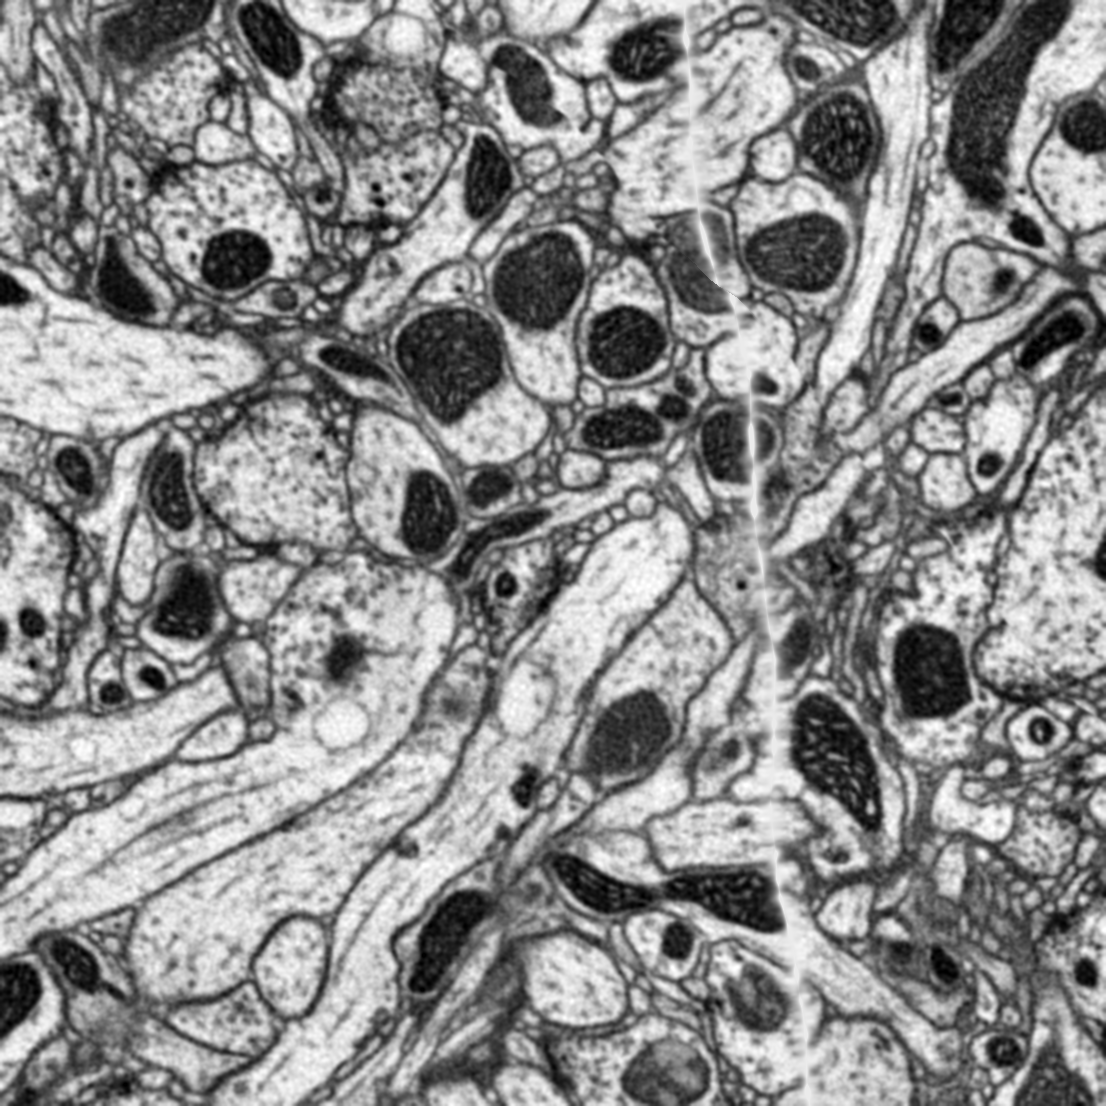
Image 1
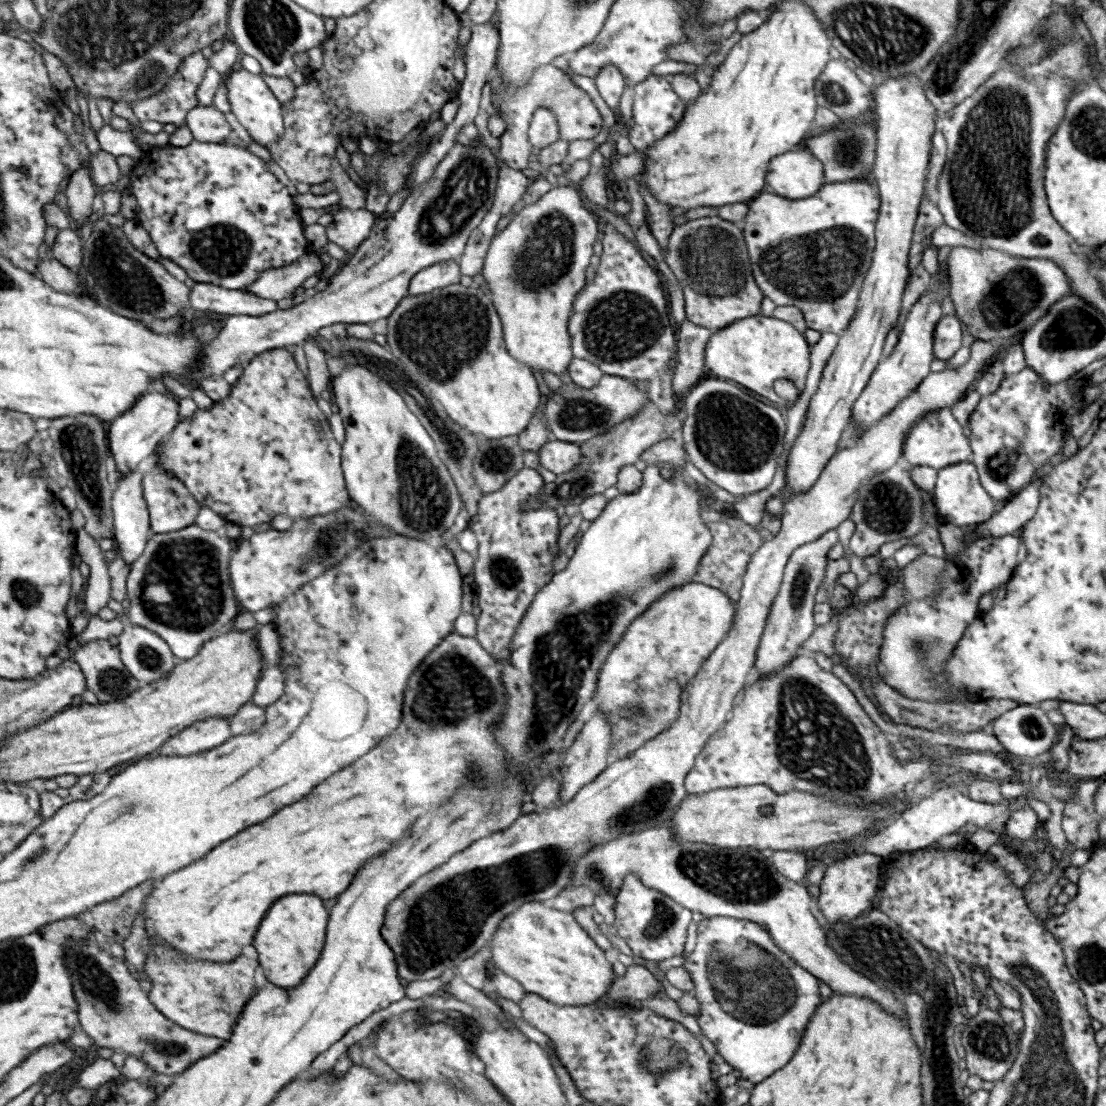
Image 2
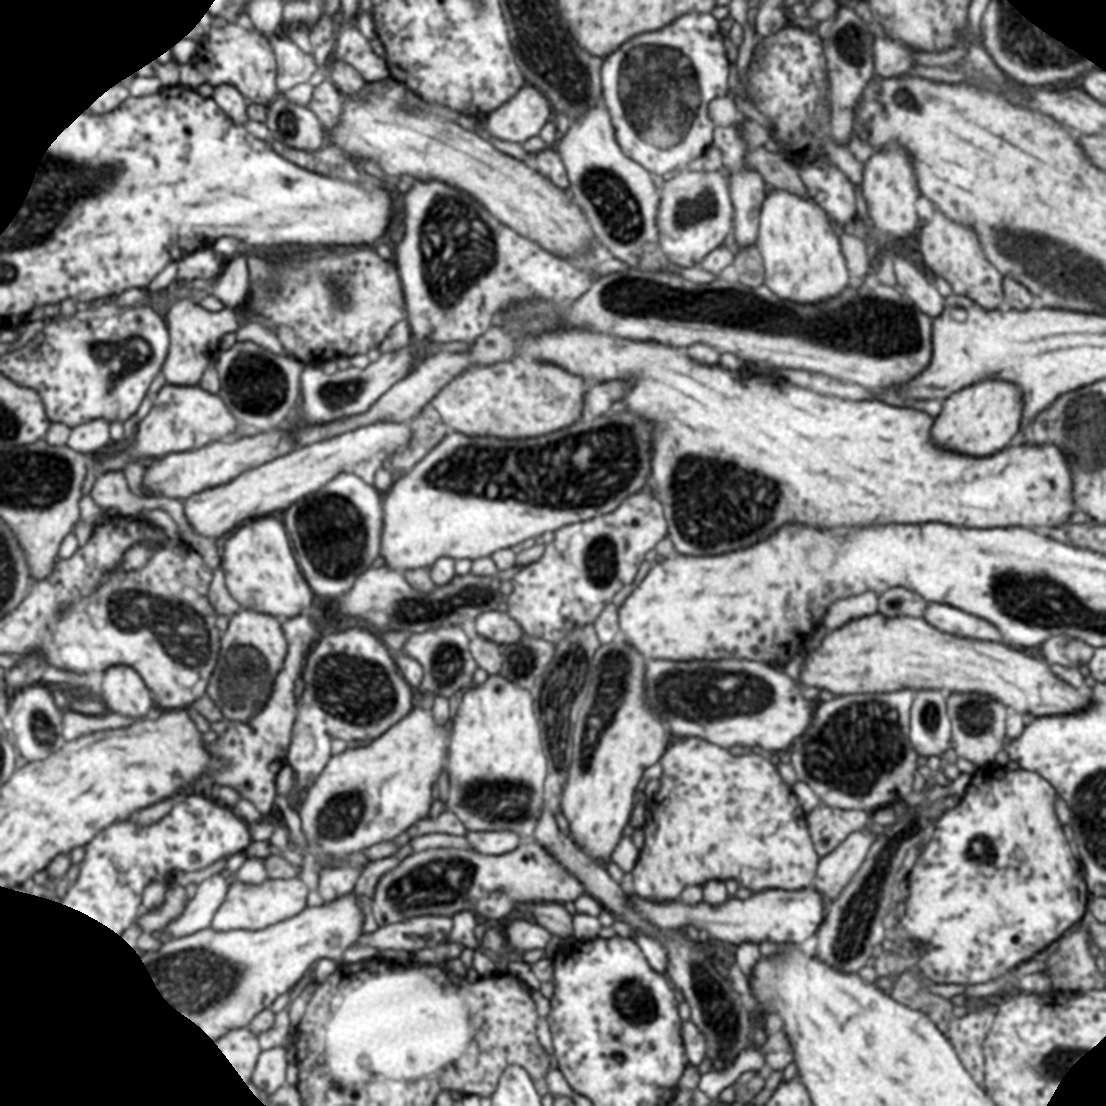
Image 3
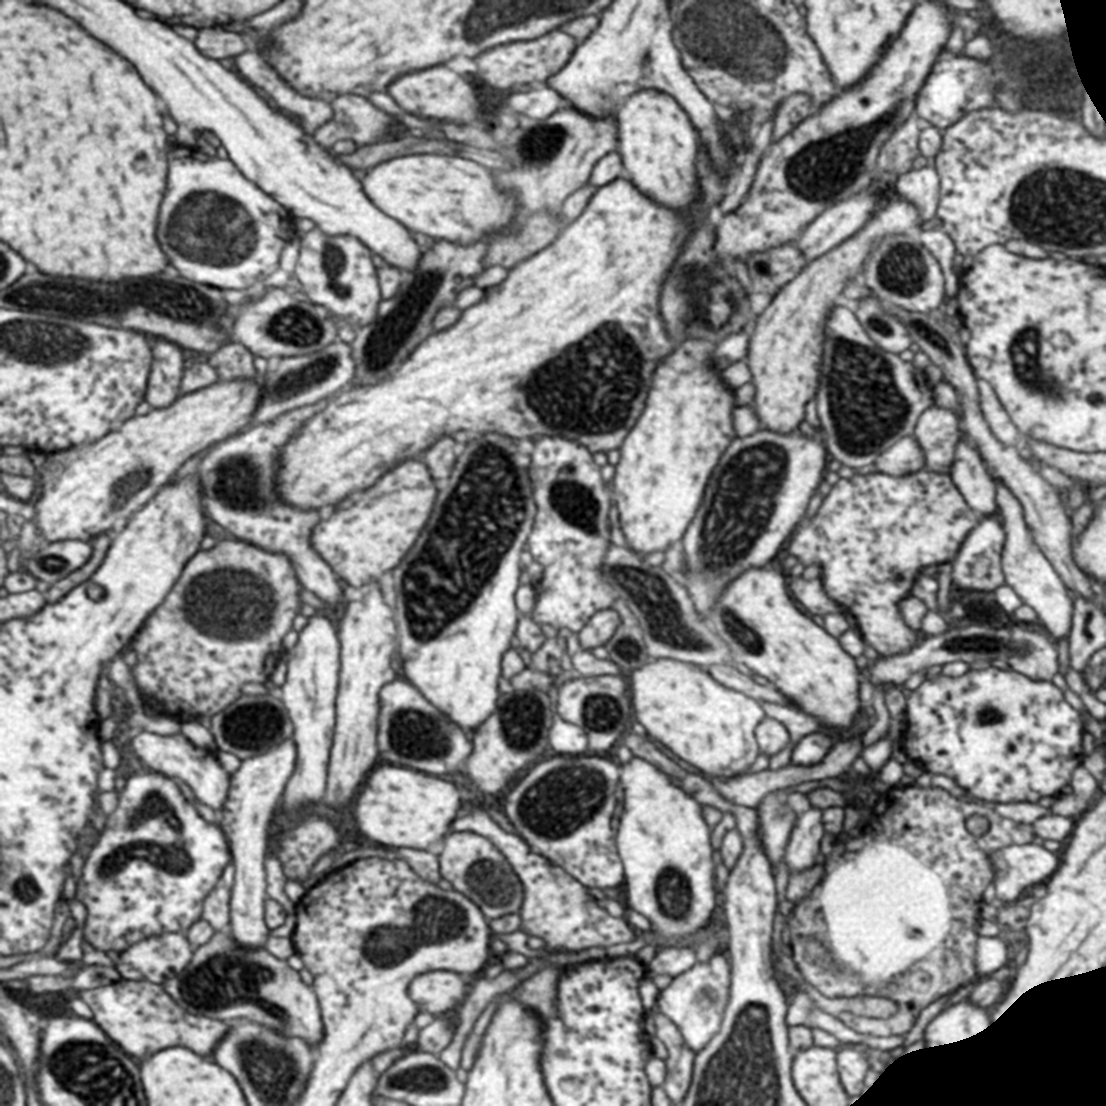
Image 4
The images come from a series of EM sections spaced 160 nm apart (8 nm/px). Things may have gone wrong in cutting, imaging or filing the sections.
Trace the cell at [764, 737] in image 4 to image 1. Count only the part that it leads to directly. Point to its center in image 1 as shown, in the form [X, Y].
[453, 282]

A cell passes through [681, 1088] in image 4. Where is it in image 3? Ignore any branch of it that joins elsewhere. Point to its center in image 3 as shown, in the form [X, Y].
[197, 916]

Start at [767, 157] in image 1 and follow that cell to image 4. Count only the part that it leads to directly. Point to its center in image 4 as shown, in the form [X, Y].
[436, 991]

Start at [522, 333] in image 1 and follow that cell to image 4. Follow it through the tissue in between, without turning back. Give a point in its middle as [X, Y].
[664, 844]

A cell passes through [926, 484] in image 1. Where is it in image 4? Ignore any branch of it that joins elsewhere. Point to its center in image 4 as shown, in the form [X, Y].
[175, 755]

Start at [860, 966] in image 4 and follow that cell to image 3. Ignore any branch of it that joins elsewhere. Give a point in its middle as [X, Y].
[385, 1037]

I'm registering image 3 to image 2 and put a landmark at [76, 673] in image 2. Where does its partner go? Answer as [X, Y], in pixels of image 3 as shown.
[1003, 751]

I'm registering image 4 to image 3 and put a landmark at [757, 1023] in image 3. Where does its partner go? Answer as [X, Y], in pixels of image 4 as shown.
[1061, 618]

